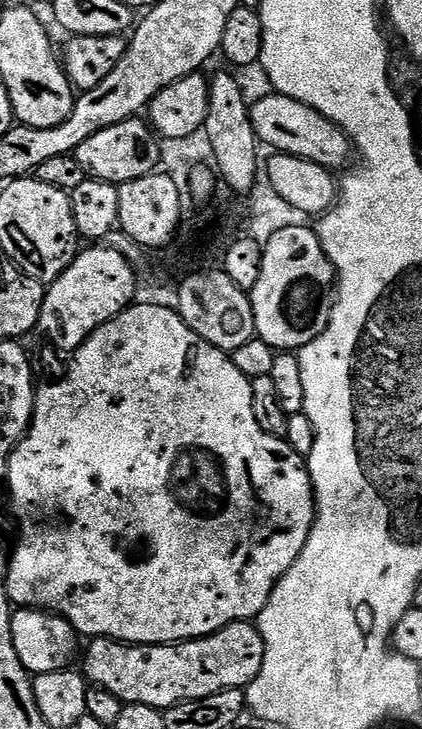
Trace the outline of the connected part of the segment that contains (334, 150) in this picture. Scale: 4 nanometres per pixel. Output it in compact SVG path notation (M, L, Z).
M271 94L264 96L257 104L253 103L250 108L252 117L252 132L256 135L257 141L264 144L276 154L285 156L297 156L300 160L311 160L313 164L321 164L323 168L337 170L348 160L348 155L353 155L354 148L341 127L329 124L327 119L321 117L319 111L314 108L307 108L303 102L291 100L286 94Z

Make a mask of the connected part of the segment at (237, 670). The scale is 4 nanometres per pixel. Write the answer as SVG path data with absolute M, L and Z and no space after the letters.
M248 622L230 624L210 636L171 646L137 646L107 638L96 638L89 644L83 671L95 687L106 689L124 704L145 704L161 710L190 700L205 700L228 688L243 689L255 680L264 664L264 640L259 627Z

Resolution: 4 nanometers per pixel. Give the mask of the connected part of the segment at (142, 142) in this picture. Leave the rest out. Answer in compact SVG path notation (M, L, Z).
M133 118L98 131L82 142L74 155L89 177L119 186L151 176L161 167L160 143L155 131L143 119Z

